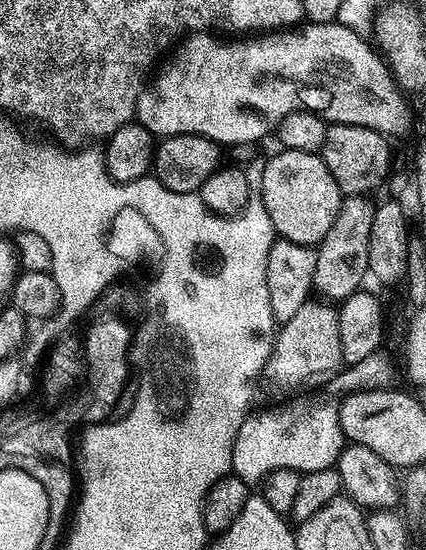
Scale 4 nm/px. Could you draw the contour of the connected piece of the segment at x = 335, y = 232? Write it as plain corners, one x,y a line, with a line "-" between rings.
346,197
340,211
336,215
336,223
332,223
328,235
316,247
316,275
313,292
319,298
330,303
341,303
346,297
359,292
363,288
362,280
367,280
368,239
372,235
372,215
375,202
365,197

